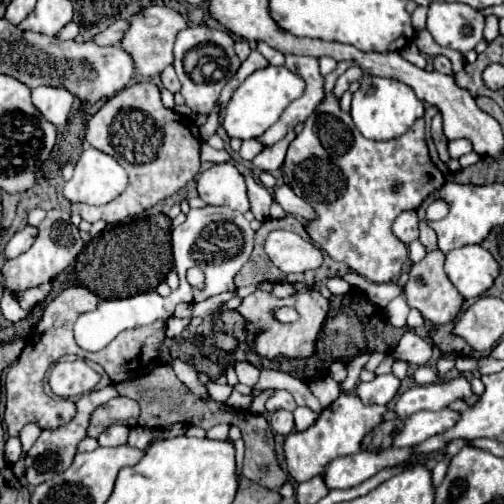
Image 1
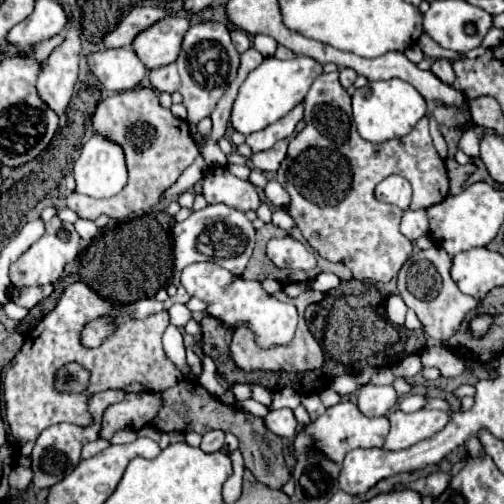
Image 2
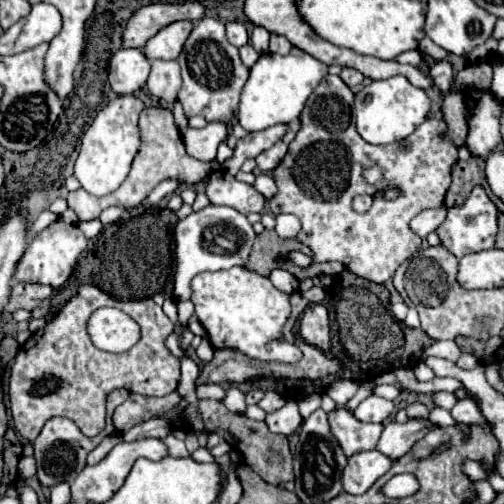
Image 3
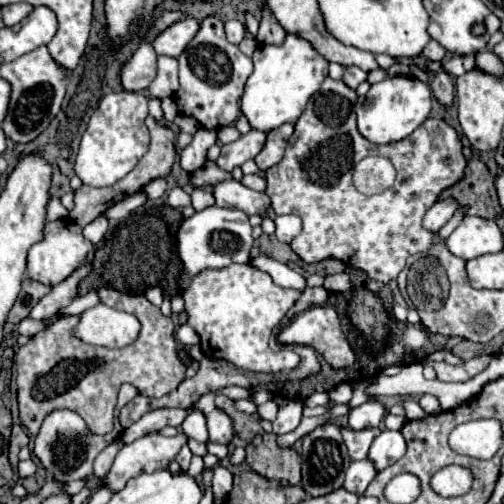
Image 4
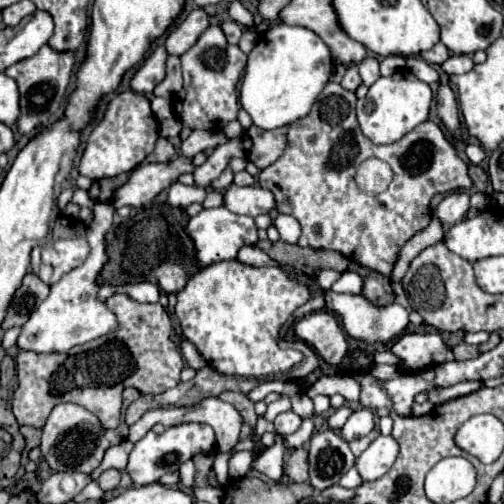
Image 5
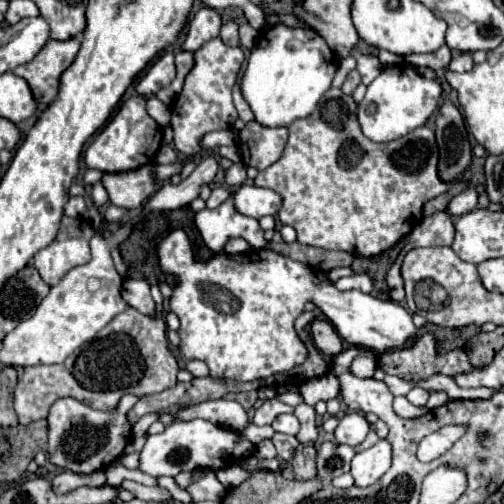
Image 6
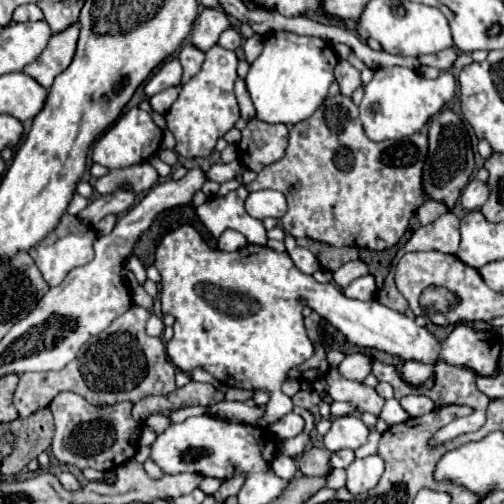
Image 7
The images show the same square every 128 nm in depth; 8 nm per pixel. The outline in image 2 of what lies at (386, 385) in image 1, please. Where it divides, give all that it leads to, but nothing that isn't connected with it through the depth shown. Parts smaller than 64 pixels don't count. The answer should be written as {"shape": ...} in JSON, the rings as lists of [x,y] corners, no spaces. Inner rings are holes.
{"shape":[[[364,384],[358,392],[358,408],[366,416],[384,416],[396,404],[398,394],[394,386]]]}

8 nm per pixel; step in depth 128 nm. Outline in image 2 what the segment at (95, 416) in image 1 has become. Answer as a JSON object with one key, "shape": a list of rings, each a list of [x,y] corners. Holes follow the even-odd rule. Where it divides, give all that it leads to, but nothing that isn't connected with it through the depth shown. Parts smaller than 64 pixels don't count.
{"shape":[[[138,392],[138,394],[126,394],[126,398],[118,404],[112,404],[106,408],[102,416],[102,430],[100,438],[110,438],[114,432],[122,428],[140,430],[156,416],[160,410],[160,398],[152,396],[150,392]]]}

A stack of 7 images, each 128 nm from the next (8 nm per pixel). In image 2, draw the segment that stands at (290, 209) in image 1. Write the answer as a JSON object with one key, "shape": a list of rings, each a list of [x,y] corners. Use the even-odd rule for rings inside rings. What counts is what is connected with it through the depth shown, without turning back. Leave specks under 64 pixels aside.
{"shape":[[[270,180],[270,182],[266,184],[264,192],[266,192],[266,200],[270,200],[270,202],[272,202],[274,206],[278,206],[278,208],[286,208],[286,206],[290,204],[288,192],[286,192],[276,180]]]}

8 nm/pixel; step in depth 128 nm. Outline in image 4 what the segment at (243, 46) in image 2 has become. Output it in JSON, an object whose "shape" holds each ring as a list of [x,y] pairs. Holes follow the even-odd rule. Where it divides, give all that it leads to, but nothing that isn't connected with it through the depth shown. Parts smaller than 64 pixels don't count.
{"shape":[[[228,20],[226,22],[226,36],[232,44],[240,44],[246,36],[246,26],[240,20]]]}

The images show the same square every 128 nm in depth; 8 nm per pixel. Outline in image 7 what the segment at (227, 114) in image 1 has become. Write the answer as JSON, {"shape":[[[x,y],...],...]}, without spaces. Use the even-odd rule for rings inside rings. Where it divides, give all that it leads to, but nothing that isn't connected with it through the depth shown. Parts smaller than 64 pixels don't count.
{"shape":[[[272,32],[264,38],[264,50],[262,54],[252,62],[248,74],[246,74],[246,88],[248,94],[254,102],[256,108],[256,118],[268,124],[286,124],[292,126],[296,122],[302,122],[306,118],[310,118],[316,108],[324,102],[324,98],[328,96],[328,88],[334,80],[334,50],[328,42],[324,42],[322,38],[314,38],[314,36],[298,36],[292,32]]]}

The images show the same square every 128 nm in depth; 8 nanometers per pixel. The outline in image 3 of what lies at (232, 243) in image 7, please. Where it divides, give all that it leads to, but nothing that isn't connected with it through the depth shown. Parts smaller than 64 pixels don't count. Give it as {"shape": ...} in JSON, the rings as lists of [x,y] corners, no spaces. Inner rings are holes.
{"shape":[[[276,268],[276,270],[270,274],[270,280],[272,280],[272,284],[274,284],[280,292],[286,292],[286,294],[292,294],[292,292],[298,288],[298,280],[296,280],[290,272],[286,272],[286,270],[282,270],[282,268]]]}

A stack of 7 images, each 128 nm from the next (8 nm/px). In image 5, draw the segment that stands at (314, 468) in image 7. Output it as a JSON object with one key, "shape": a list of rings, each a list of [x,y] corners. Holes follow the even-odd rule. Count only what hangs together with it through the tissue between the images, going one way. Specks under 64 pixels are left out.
{"shape":[[[296,448],[290,452],[284,474],[292,482],[306,482],[308,480],[308,452],[304,448]]]}

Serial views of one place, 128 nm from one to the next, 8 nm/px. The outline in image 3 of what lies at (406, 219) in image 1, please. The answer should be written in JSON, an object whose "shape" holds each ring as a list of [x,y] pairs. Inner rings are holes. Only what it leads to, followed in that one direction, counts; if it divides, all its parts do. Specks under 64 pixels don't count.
{"shape":[[[446,206],[420,212],[418,216],[410,220],[410,230],[418,234],[420,238],[426,238],[430,232],[434,232],[444,222],[444,212],[446,212]]]}

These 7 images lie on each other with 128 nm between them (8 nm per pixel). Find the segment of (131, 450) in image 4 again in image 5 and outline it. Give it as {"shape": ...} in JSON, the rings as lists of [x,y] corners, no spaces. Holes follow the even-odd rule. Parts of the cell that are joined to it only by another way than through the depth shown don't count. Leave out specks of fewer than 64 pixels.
{"shape":[[[180,424],[180,426],[168,428],[164,434],[148,432],[142,440],[134,444],[124,472],[132,478],[136,486],[152,484],[160,476],[172,470],[178,470],[182,462],[190,460],[198,452],[214,452],[214,432],[208,424]]]}

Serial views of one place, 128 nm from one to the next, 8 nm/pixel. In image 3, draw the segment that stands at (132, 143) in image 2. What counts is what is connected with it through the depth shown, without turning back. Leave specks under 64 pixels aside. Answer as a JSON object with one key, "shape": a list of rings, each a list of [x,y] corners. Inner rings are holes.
{"shape":[[[152,106],[152,108],[144,108],[140,112],[140,120],[138,120],[138,128],[140,128],[140,150],[132,162],[132,170],[128,174],[128,178],[124,180],[124,184],[108,194],[108,196],[92,196],[88,192],[84,192],[82,188],[76,190],[76,192],[70,192],[68,194],[68,206],[76,212],[78,220],[94,220],[100,216],[102,210],[110,208],[110,206],[118,206],[118,208],[126,208],[126,210],[132,210],[136,206],[140,206],[148,194],[162,182],[162,180],[168,180],[168,178],[178,178],[186,184],[196,184],[200,180],[204,180],[208,176],[208,172],[214,170],[212,164],[208,162],[200,162],[196,158],[192,158],[186,148],[184,148],[184,142],[182,142],[182,136],[180,136],[180,130],[178,126],[174,124],[174,116],[168,108],[158,108],[158,106]]]}

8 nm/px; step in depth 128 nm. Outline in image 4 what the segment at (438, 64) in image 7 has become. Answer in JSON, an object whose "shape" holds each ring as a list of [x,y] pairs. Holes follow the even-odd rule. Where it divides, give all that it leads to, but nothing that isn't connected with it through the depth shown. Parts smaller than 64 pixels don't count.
{"shape":[[[430,40],[430,42],[426,44],[426,48],[424,48],[422,56],[424,56],[424,58],[428,58],[428,60],[436,60],[436,62],[440,62],[440,60],[444,60],[446,50],[444,50],[436,40]]]}

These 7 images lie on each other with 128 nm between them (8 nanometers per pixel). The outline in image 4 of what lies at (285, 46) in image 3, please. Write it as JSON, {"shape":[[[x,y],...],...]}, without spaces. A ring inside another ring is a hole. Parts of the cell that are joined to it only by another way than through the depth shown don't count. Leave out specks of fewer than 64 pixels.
{"shape":[[[262,8],[262,22],[260,22],[260,30],[258,30],[256,40],[260,44],[280,46],[284,42],[284,38],[286,38],[286,32],[276,24],[276,20],[272,18],[272,14]]]}

